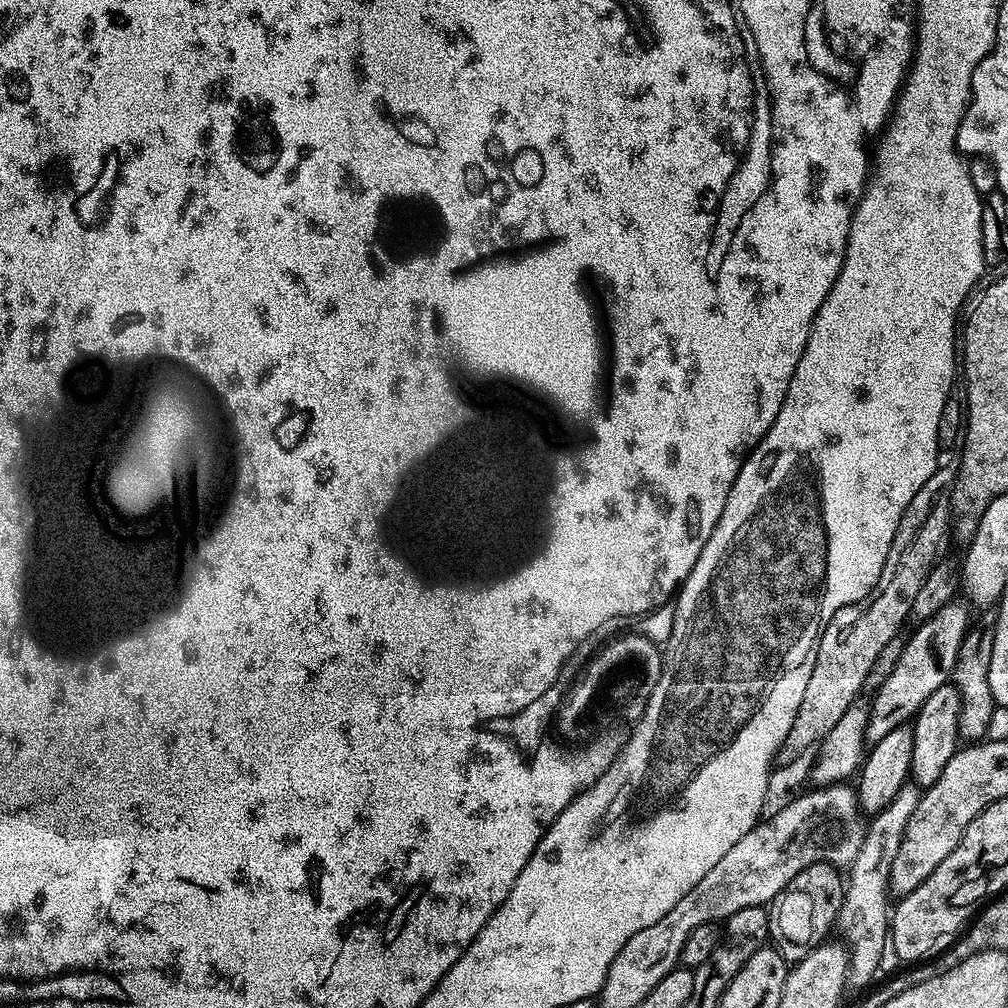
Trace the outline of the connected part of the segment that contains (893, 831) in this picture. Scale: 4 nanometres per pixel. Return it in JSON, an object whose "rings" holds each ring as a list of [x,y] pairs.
{"rings":[[[904,784],[902,790],[898,790],[894,802],[890,802],[890,806],[871,817],[864,834],[862,850],[858,850],[858,856],[847,869],[844,901],[840,907],[840,917],[836,919],[836,928],[840,932],[839,939],[846,945],[847,985],[851,989],[862,988],[868,983],[871,985],[877,979],[876,971],[880,968],[880,959],[883,958],[884,948],[886,952],[886,945],[890,940],[890,866],[894,862],[894,854],[898,852],[906,822],[910,820],[910,814],[914,814],[921,795],[921,789],[915,784]]]}

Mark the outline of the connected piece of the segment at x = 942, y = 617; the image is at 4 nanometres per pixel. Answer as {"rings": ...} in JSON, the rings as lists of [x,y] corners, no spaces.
{"rings":[[[957,606],[944,608],[934,614],[930,620],[925,620],[912,637],[904,640],[902,656],[890,674],[890,678],[882,683],[881,688],[871,697],[868,709],[868,725],[864,734],[869,745],[882,742],[890,730],[905,727],[915,717],[917,710],[938,690],[938,686],[949,683],[954,670],[954,662],[958,658],[958,650],[962,646],[962,638],[968,633],[970,619]]]}

